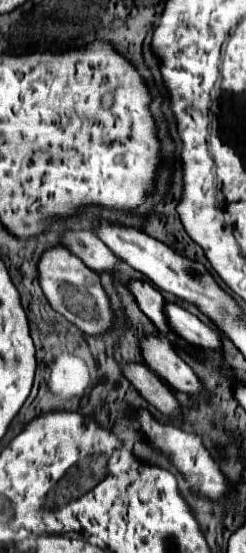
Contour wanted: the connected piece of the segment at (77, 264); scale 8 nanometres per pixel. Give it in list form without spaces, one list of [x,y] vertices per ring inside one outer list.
[[[52,247],[46,249],[38,261],[38,283],[52,305],[54,311],[64,315],[70,323],[74,323],[78,329],[82,329],[88,335],[98,335],[110,329],[110,323],[114,323],[112,311],[108,307],[108,297],[100,285],[100,277],[88,269],[76,255],[72,255],[64,247]]]

